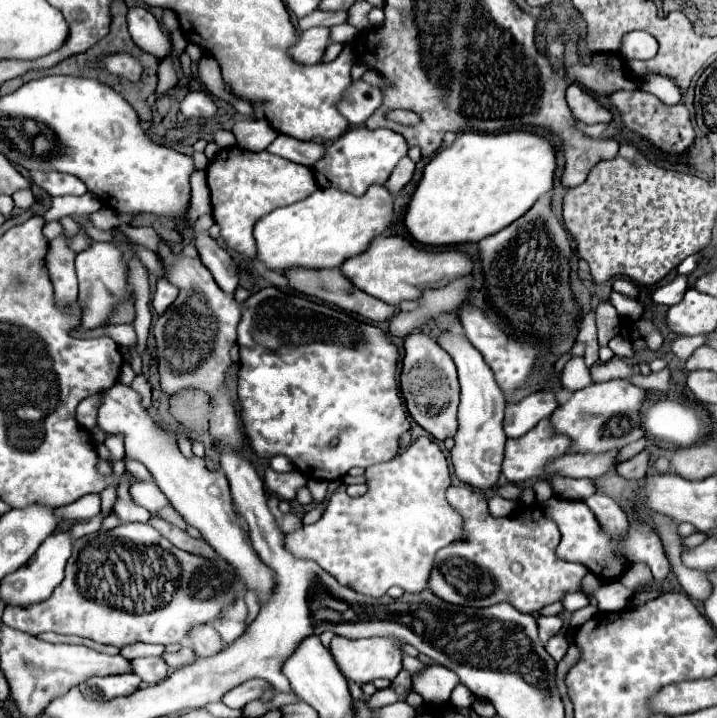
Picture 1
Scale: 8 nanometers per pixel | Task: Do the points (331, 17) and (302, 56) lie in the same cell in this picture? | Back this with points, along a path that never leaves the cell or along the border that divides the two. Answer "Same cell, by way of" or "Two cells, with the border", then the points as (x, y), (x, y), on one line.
Two cells, with the border (299, 33), (307, 31), (312, 27), (322, 26), (330, 28)

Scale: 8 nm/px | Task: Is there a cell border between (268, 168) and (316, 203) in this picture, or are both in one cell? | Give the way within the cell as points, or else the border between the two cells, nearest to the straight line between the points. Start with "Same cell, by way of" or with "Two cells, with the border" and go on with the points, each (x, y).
Two cells, with the border (257, 259), (257, 243), (253, 234), (256, 223), (263, 216), (274, 212), (276, 209), (287, 207), (292, 205), (292, 203), (309, 197), (319, 188)

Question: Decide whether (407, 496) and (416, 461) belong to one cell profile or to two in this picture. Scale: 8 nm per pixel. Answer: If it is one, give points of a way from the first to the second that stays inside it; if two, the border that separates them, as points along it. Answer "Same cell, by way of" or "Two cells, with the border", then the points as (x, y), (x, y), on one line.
Same cell, by way of (408, 489)

